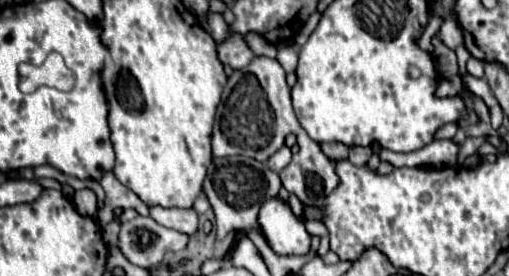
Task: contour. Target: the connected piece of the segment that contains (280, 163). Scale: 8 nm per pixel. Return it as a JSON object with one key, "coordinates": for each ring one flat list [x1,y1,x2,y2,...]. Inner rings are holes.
{"coordinates":[[283,147,279,153,275,153,275,155,269,159,269,167,271,167,275,173,283,171,289,163,291,163,291,149,289,149,289,147]]}

